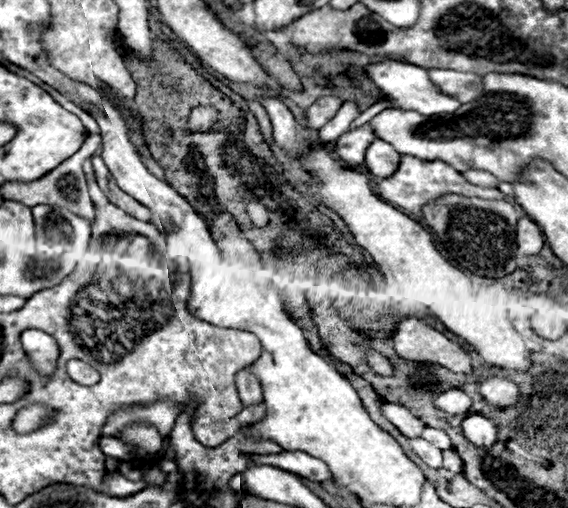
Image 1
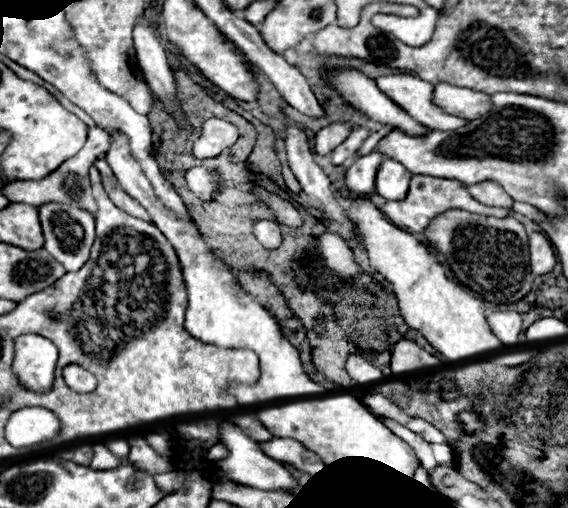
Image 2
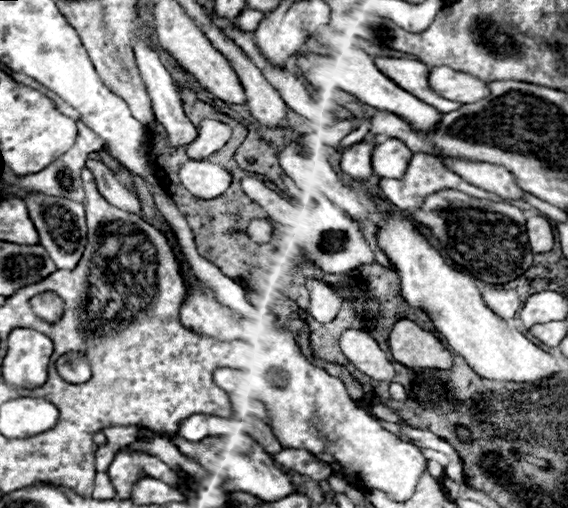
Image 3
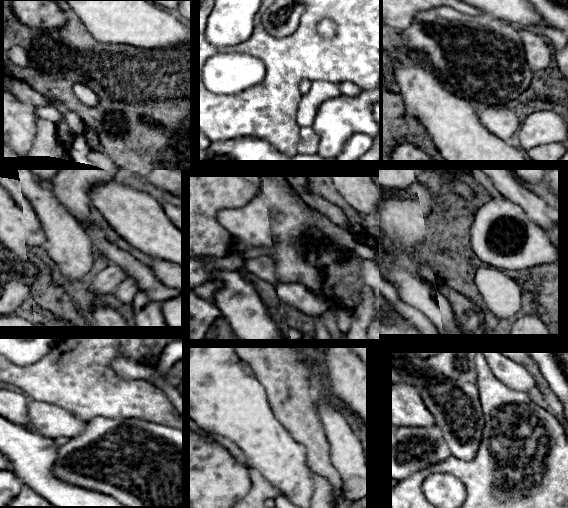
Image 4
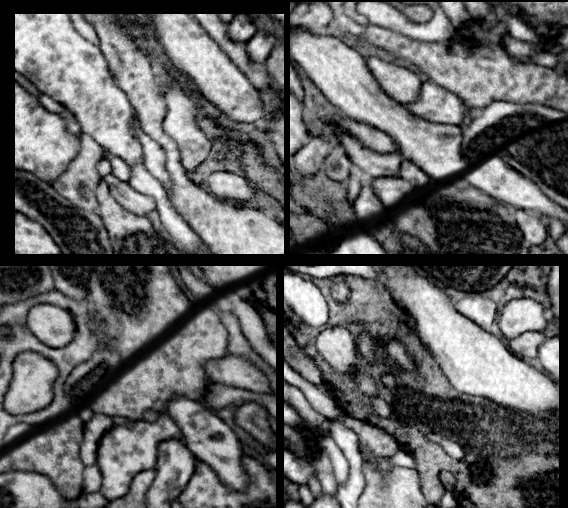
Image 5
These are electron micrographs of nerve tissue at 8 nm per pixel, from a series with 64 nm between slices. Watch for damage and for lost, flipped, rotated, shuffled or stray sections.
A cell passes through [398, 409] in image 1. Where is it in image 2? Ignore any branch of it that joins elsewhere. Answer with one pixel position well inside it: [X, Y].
[379, 405]

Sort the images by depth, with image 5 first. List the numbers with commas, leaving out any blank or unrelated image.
5, 4, 3, 2, 1

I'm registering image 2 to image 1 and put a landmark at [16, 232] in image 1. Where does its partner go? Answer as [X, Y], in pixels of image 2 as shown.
[23, 231]

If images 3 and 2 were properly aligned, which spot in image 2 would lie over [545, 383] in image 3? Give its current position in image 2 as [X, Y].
[537, 371]

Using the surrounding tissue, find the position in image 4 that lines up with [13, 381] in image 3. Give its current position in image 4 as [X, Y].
[218, 34]

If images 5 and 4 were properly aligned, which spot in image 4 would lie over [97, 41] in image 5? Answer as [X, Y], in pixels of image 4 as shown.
[257, 378]

